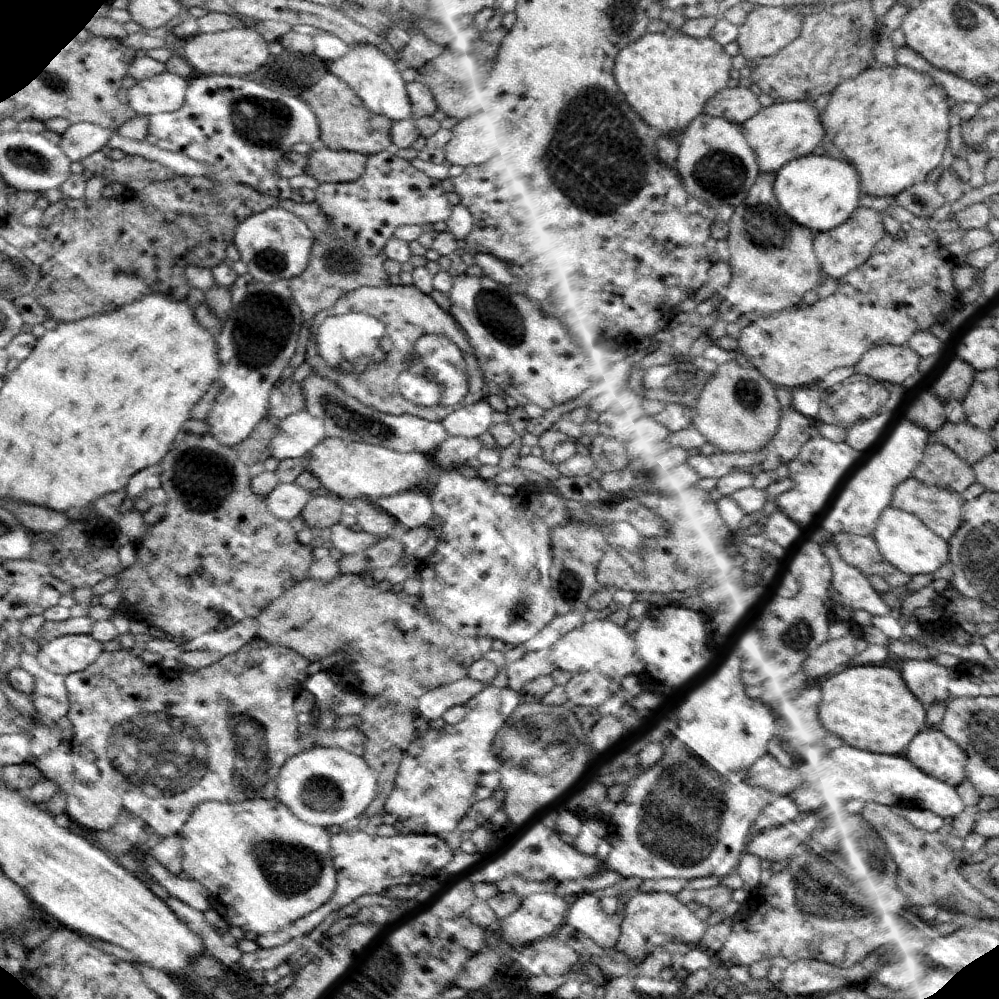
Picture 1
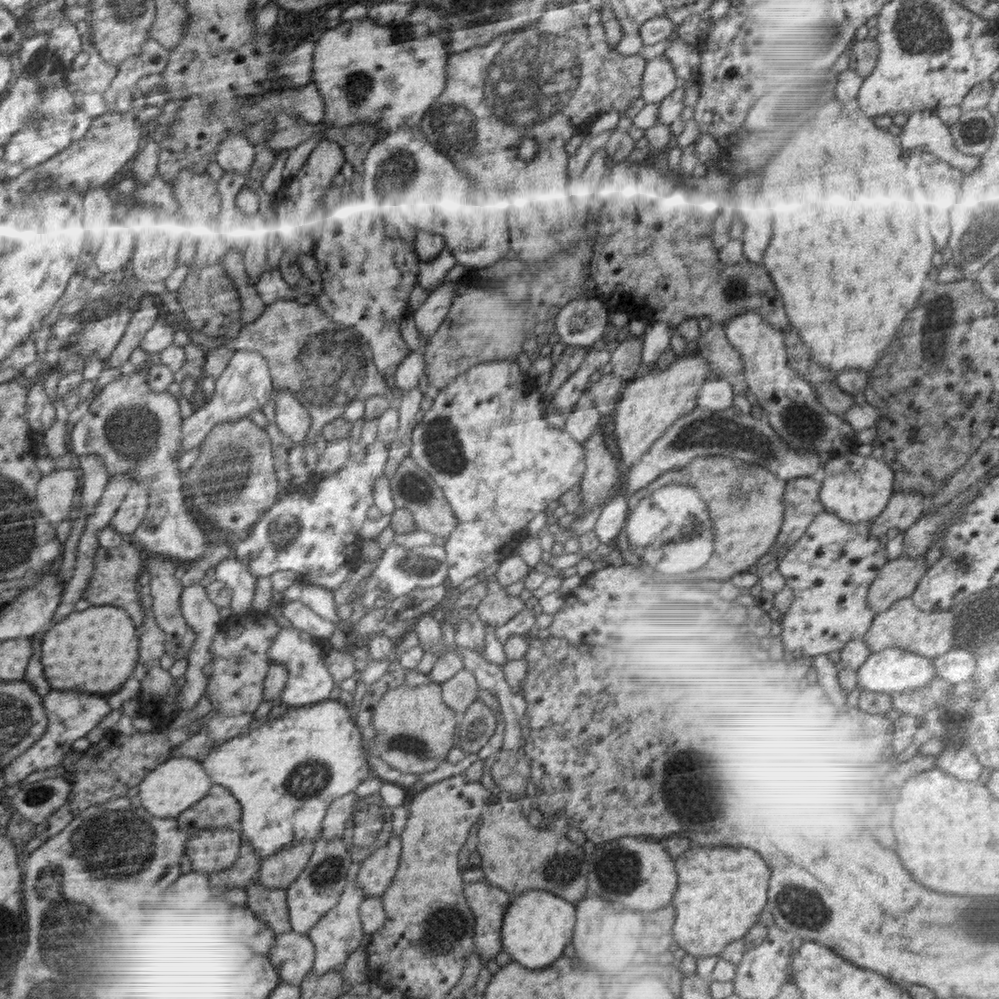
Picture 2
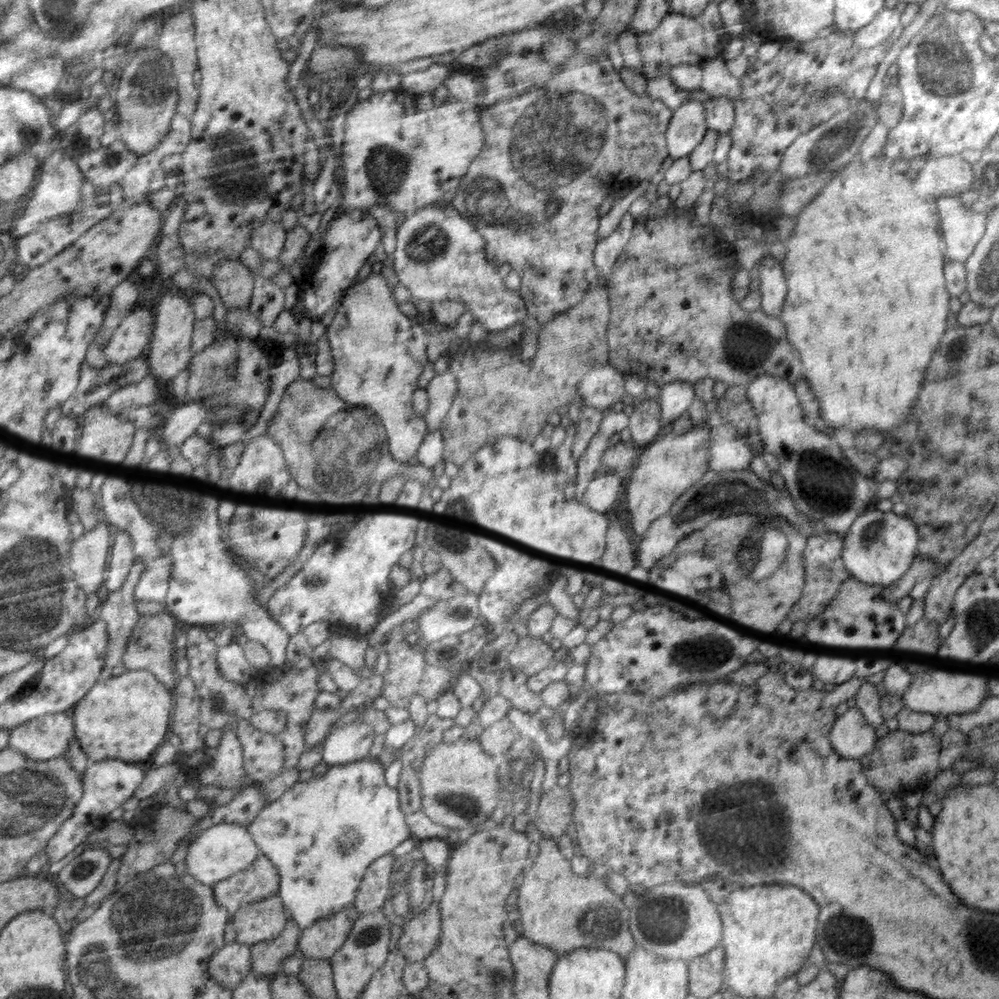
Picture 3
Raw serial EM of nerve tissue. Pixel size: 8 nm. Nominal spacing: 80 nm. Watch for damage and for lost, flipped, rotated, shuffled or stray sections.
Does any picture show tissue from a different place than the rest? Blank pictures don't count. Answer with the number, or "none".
none

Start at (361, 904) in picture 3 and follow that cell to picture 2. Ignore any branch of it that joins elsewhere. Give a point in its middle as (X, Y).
(342, 812)

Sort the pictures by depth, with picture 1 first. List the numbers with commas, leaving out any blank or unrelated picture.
1, 3, 2

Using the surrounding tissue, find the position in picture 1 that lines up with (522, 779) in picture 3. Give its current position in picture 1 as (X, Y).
(694, 370)

